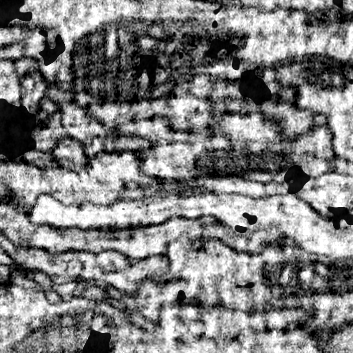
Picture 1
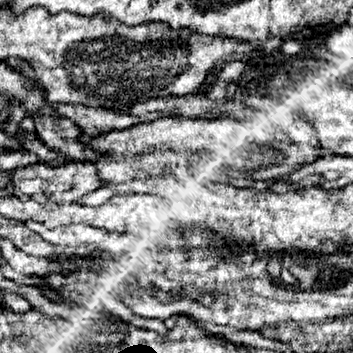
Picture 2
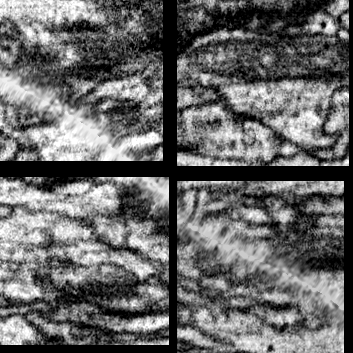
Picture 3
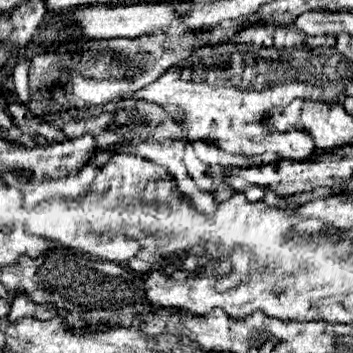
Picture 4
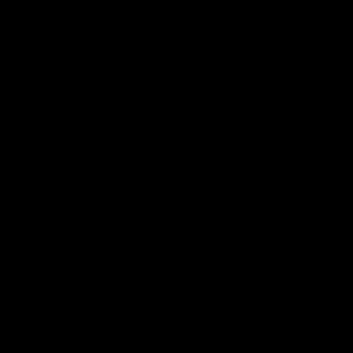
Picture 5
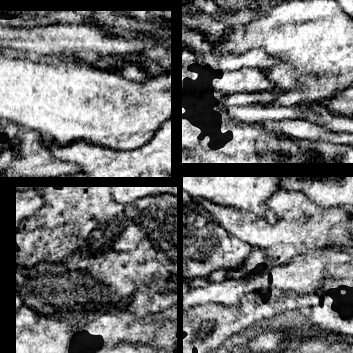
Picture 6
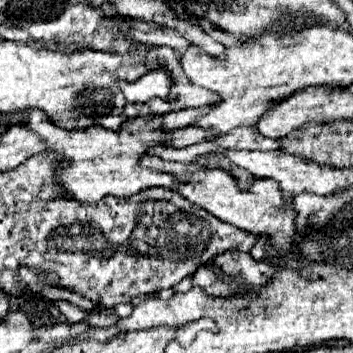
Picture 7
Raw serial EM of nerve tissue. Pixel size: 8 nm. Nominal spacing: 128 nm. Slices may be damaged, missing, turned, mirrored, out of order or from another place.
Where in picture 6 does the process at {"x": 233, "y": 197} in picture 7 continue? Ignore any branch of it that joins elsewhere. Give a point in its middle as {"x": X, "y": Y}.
{"x": 288, "y": 238}

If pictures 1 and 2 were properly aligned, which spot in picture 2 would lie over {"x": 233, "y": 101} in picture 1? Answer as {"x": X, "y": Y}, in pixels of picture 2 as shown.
{"x": 223, "y": 107}

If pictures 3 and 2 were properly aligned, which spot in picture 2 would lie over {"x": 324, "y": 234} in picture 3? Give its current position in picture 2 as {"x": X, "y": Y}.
{"x": 346, "y": 228}

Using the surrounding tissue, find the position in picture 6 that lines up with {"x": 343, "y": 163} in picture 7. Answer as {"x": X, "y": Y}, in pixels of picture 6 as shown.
{"x": 346, "y": 152}

